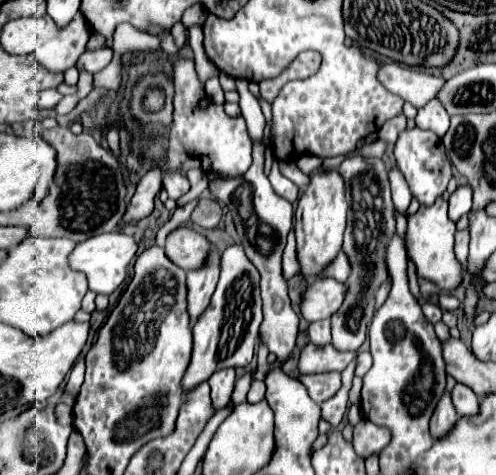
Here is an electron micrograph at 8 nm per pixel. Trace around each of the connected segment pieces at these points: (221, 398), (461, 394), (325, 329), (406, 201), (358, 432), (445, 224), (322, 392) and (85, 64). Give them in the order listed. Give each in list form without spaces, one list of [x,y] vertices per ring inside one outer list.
[[[220,369],[220,371],[216,371],[216,375],[212,375],[208,379],[208,383],[212,387],[212,403],[216,409],[222,409],[230,403],[230,395],[234,391],[234,381],[236,381],[234,369]]]
[[[456,383],[454,391],[452,391],[452,403],[460,417],[474,417],[480,413],[480,401],[478,401],[476,393],[472,393],[470,387],[464,387],[460,383]]]
[[[330,319],[310,323],[310,327],[308,327],[308,337],[310,337],[310,341],[312,341],[314,345],[318,345],[318,347],[328,345],[328,343],[330,343]]]
[[[392,167],[390,173],[390,185],[392,185],[392,201],[394,201],[394,207],[404,213],[410,205],[410,199],[412,199],[412,193],[410,193],[410,187],[404,179],[404,175],[400,175],[400,169],[398,167]]]
[[[362,419],[354,427],[354,451],[362,457],[368,459],[370,455],[380,455],[380,451],[390,443],[392,435],[388,429],[374,425],[368,419]]]
[[[438,197],[434,205],[426,207],[420,205],[420,209],[414,215],[408,215],[408,229],[406,229],[406,249],[408,259],[416,265],[416,275],[428,279],[434,283],[440,291],[450,291],[462,285],[464,279],[464,267],[454,255],[454,233],[456,225],[448,217],[448,201],[444,197]]]
[[[324,373],[324,375],[300,375],[300,381],[304,383],[304,387],[308,389],[310,397],[316,403],[322,403],[330,397],[334,397],[338,393],[338,389],[342,387],[342,379],[340,373]]]
[[[108,47],[98,49],[98,51],[86,51],[78,59],[76,67],[86,69],[88,73],[98,73],[98,71],[102,71],[110,63],[110,59],[112,59],[112,51]]]

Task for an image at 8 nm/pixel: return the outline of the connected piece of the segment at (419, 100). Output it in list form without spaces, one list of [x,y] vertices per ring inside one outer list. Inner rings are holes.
[[[382,63],[378,67],[378,81],[394,95],[412,103],[414,107],[422,107],[430,99],[436,97],[436,91],[444,85],[442,77],[422,73],[414,67],[404,67],[402,63]]]

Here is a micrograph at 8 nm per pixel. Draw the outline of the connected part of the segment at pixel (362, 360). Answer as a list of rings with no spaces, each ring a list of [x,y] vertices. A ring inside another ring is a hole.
[[[362,349],[362,351],[358,353],[358,367],[356,367],[356,375],[362,377],[370,367],[372,367],[372,355],[370,355],[368,349]]]

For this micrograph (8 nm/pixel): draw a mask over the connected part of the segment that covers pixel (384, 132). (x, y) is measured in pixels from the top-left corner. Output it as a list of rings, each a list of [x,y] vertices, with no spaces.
[[[400,113],[400,115],[388,119],[388,121],[378,129],[378,139],[394,143],[396,137],[398,137],[398,133],[404,131],[404,127],[406,127],[406,117]]]

